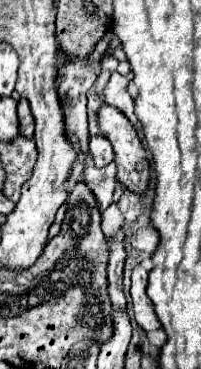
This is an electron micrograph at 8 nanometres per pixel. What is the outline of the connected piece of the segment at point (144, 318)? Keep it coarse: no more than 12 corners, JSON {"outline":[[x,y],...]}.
{"outline":[[132,269],[130,297],[134,319],[144,331],[160,327],[146,295],[148,271]]}

